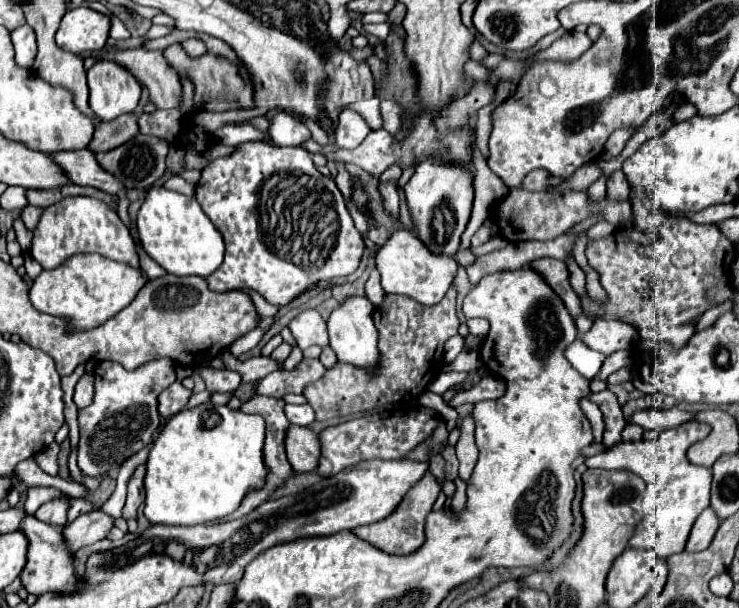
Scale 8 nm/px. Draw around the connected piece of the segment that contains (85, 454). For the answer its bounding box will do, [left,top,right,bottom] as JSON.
[77,359,175,477]

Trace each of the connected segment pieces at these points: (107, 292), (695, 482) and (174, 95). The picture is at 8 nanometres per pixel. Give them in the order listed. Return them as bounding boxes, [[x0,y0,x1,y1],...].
[[29,253,147,329],[585,421,711,559],[79,45,181,109]]

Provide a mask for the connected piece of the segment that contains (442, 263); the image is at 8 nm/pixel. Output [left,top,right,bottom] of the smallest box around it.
[377,231,458,305]

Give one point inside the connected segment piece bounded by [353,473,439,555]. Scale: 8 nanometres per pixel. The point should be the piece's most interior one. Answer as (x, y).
(403, 532)

